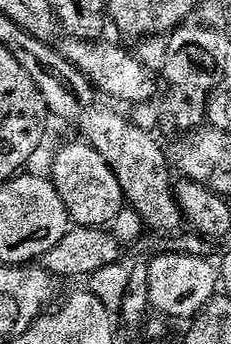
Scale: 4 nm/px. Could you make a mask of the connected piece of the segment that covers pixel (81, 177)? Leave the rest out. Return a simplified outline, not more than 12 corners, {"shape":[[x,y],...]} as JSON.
{"shape":[[85,140],[55,152],[49,177],[71,223],[109,227],[120,184]]}

